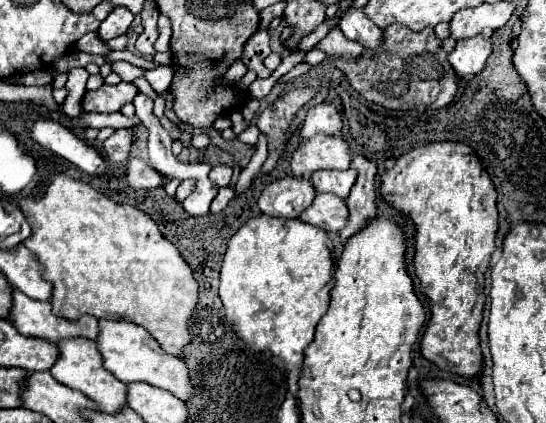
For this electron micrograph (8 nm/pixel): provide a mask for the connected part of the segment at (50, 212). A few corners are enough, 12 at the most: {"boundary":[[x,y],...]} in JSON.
{"boundary":[[52,176],[20,200],[52,312],[184,356],[198,282],[156,222]]}

